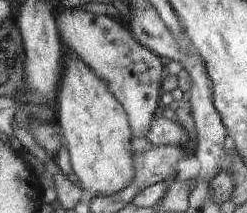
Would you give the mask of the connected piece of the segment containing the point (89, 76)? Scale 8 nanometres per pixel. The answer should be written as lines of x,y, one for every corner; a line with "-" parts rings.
66,47
65,79
61,83
59,106
57,109
57,127
67,140
73,160
74,174
81,183
80,189
88,189
94,196
110,195
124,190
134,179
134,154
131,151
132,133
129,127
128,115
120,101
109,89
109,84
98,76
88,64
84,63
74,51

